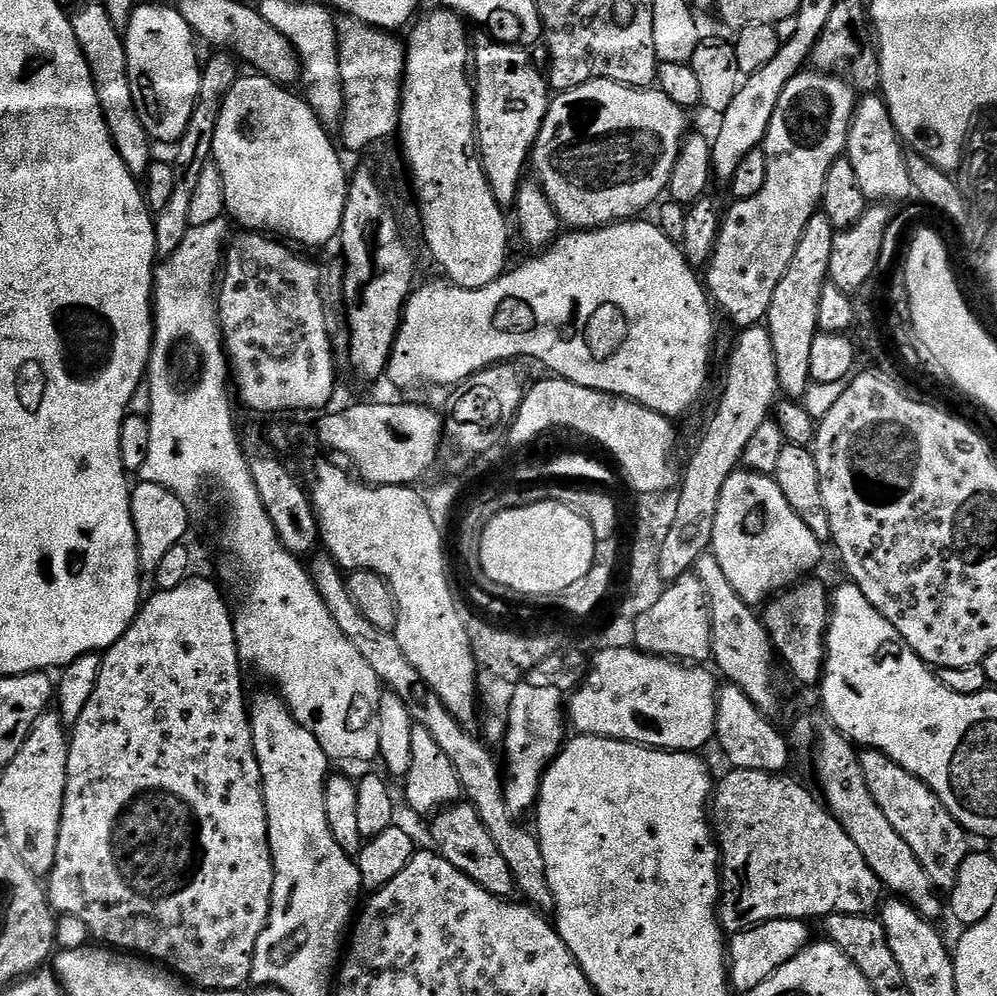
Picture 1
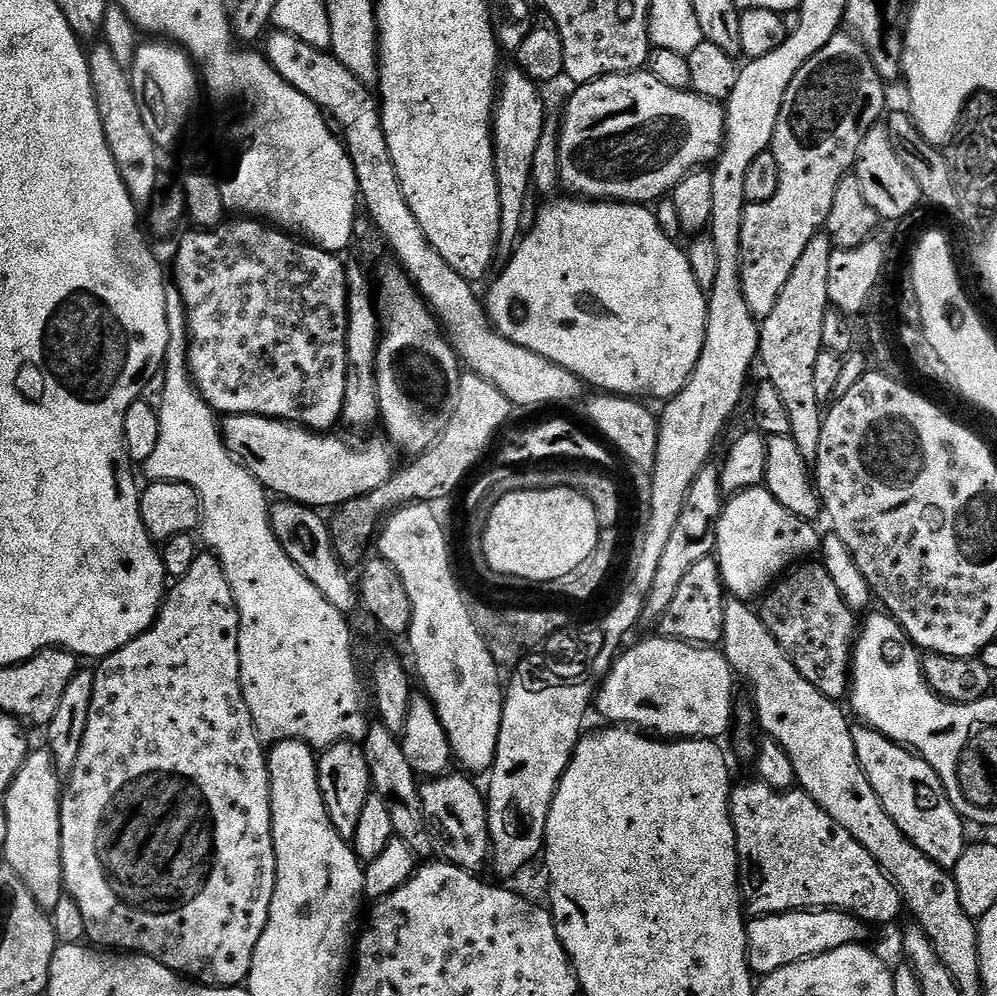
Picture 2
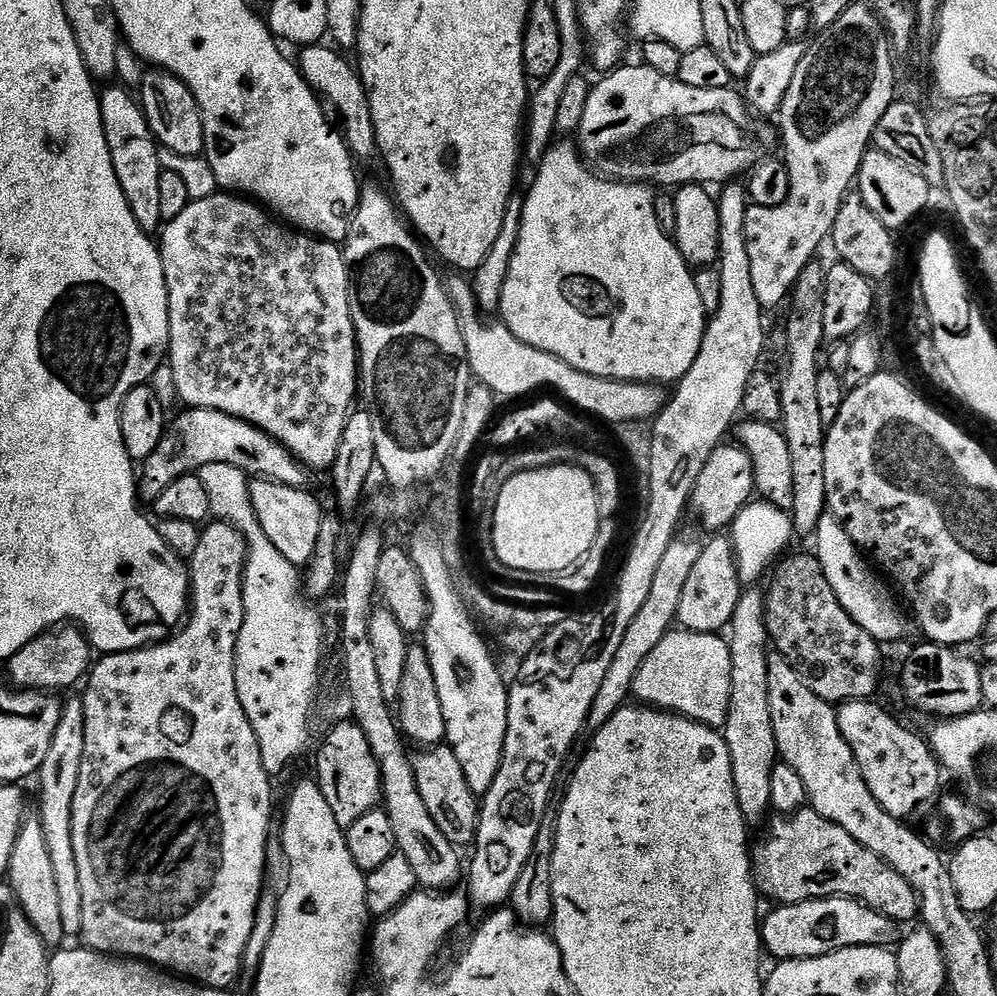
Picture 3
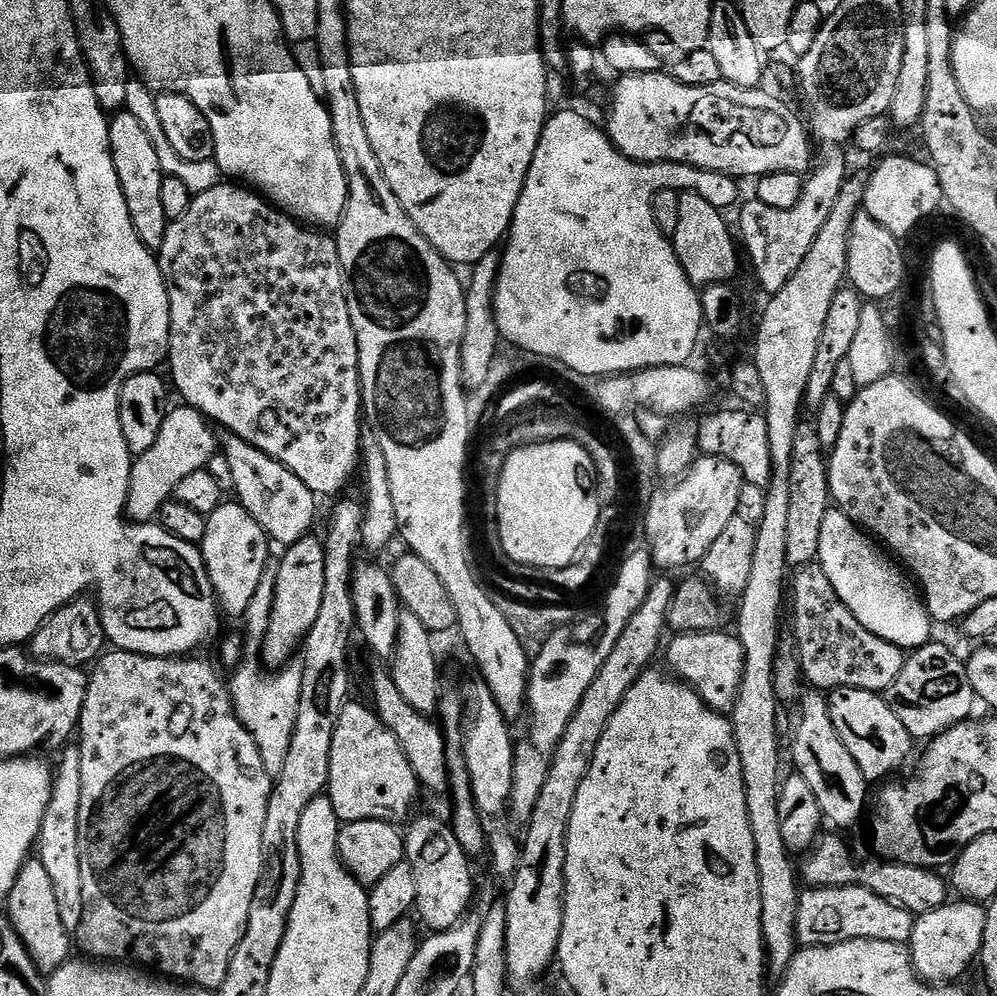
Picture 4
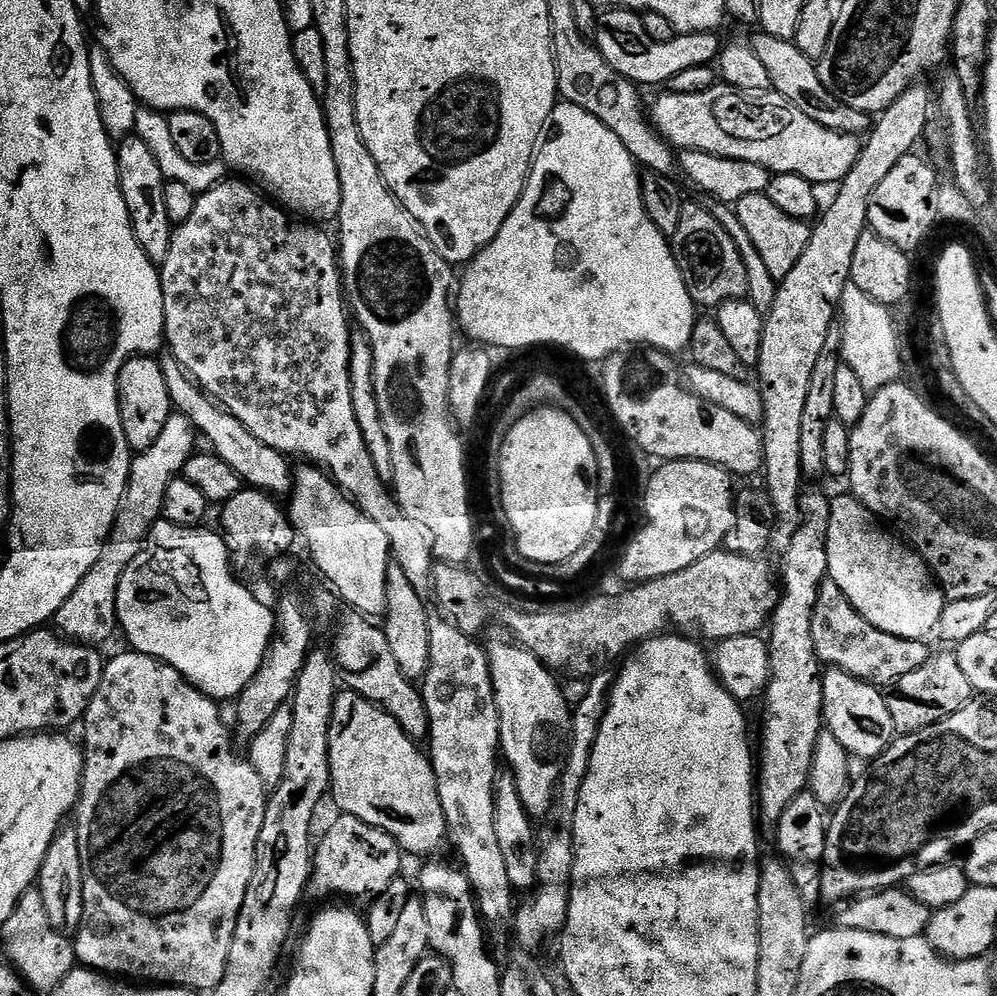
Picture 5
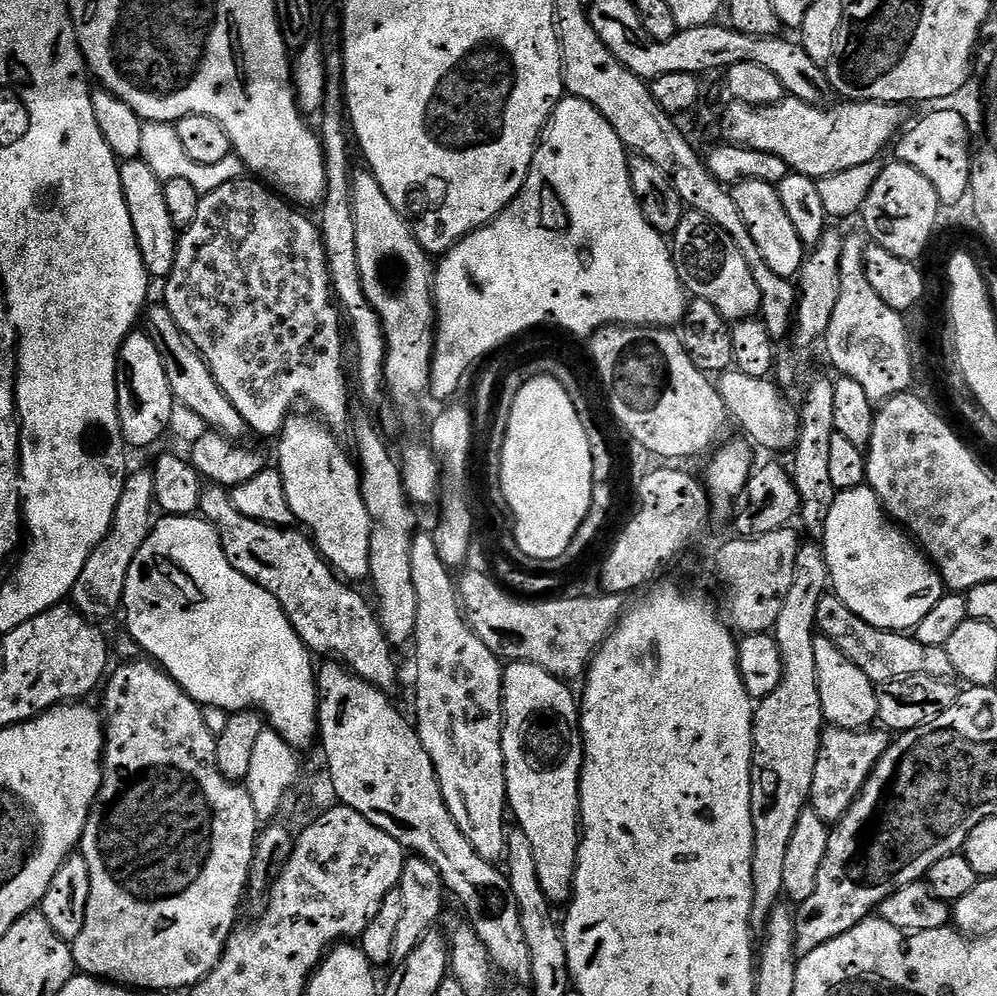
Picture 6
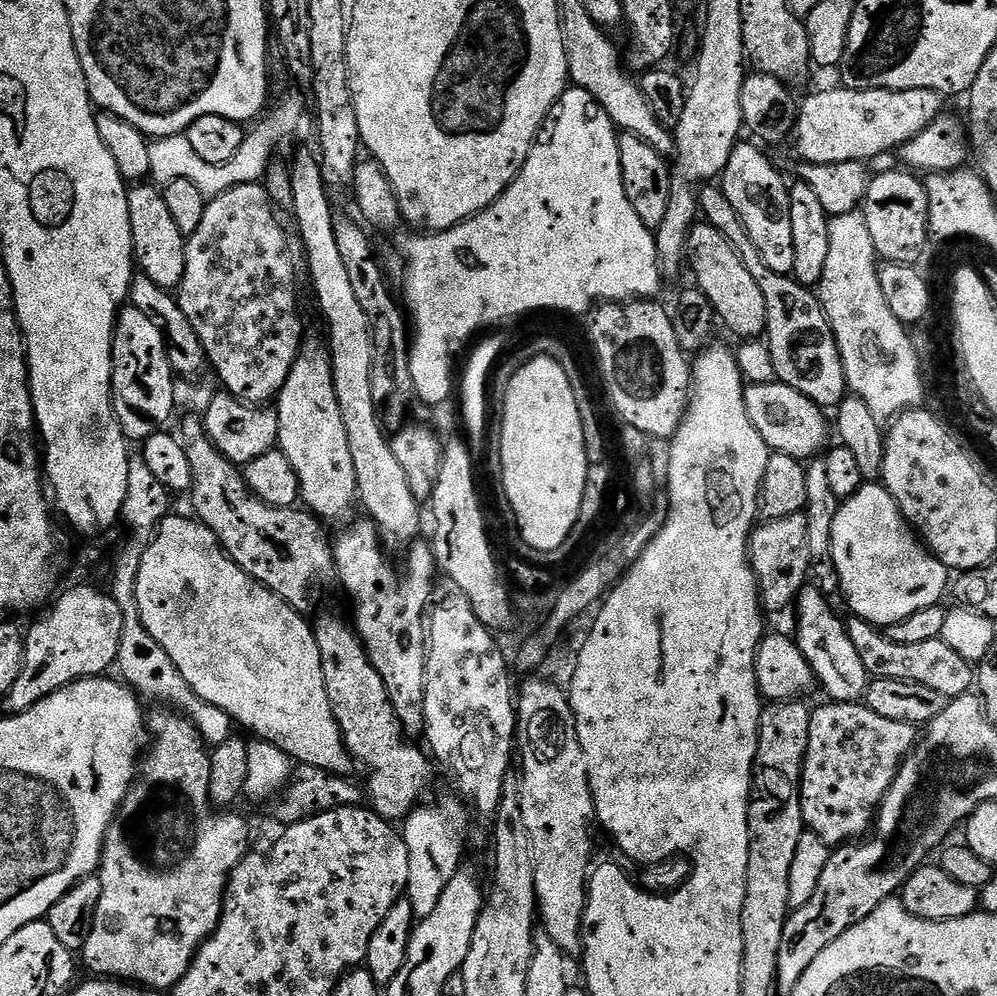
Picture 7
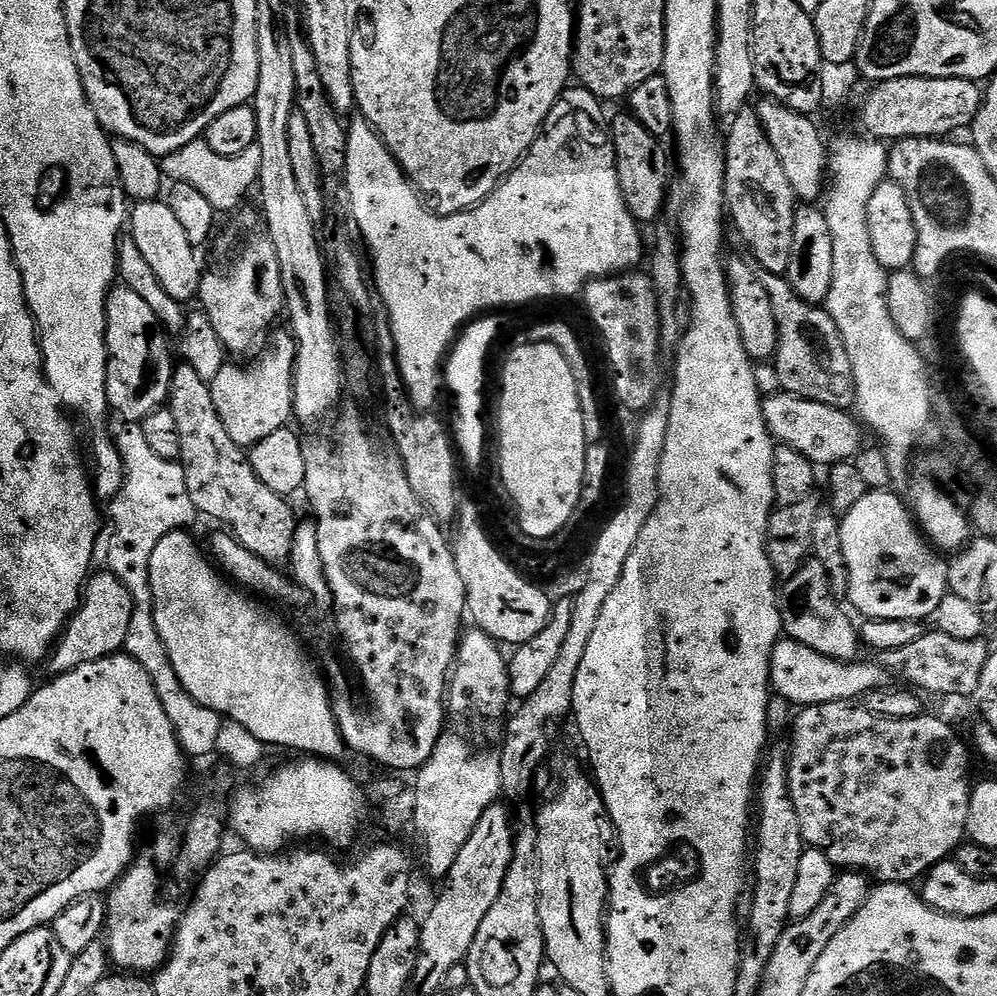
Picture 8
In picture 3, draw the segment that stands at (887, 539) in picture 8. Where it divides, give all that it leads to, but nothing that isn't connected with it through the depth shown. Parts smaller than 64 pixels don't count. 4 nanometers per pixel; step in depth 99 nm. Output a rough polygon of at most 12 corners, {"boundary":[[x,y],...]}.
{"boundary":[[831,514],[814,554],[846,614],[878,642],[902,639],[909,617],[892,601]]}

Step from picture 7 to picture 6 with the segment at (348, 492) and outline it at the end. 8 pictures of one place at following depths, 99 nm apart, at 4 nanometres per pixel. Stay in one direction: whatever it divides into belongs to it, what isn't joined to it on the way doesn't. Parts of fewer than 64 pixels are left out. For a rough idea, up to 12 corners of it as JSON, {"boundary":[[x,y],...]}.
{"boundary":[[312,414],[288,417],[286,502],[345,581],[368,576],[360,469]]}

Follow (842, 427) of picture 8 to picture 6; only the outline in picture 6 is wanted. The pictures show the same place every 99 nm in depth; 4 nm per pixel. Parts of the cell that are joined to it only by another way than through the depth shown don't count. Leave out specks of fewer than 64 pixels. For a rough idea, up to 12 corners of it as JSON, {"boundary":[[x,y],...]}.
{"boundary":[[729,370],[718,387],[757,449],[795,449],[797,405],[771,379]]}

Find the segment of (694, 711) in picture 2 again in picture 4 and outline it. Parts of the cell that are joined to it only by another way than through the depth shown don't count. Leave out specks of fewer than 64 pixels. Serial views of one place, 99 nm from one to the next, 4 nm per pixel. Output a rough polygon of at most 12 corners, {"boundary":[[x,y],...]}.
{"boundary":[[682,632],[666,644],[671,675],[731,713],[744,651],[735,634]]}

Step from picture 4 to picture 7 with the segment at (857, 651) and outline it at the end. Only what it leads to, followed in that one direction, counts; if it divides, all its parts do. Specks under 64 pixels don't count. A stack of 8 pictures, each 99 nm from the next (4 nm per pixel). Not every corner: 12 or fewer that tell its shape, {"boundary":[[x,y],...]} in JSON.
{"boundary":[[849,619],[869,677],[945,698],[973,691],[973,661],[944,640],[906,646]]}

